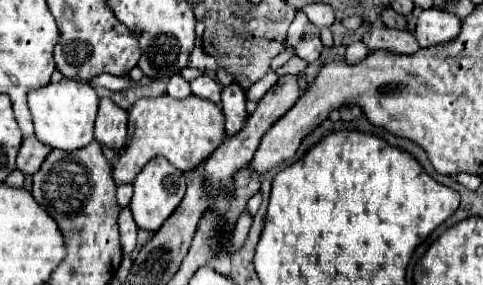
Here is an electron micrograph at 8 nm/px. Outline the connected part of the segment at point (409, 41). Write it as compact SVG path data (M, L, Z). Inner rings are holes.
M369 28L363 34L363 42L369 48L369 54L375 50L385 50L393 54L407 54L419 50L419 44L415 40L413 32L403 30L391 30L391 28Z

